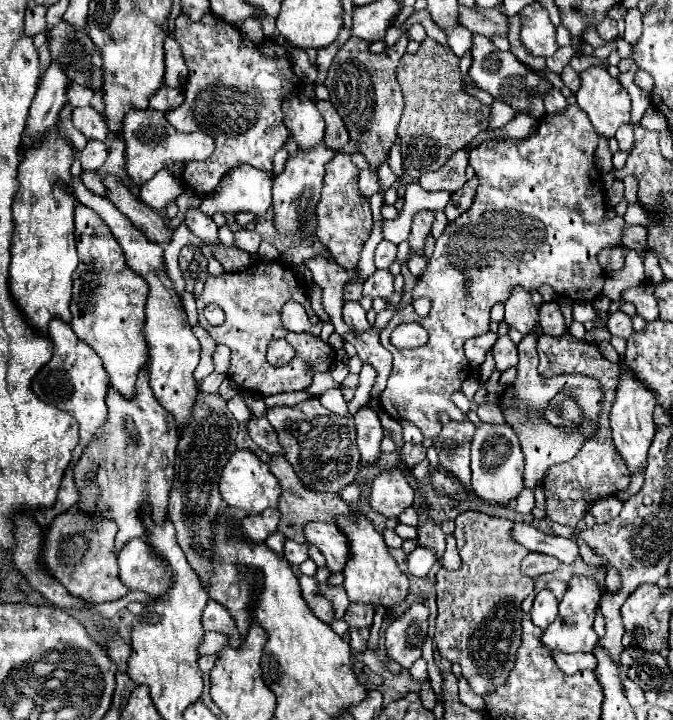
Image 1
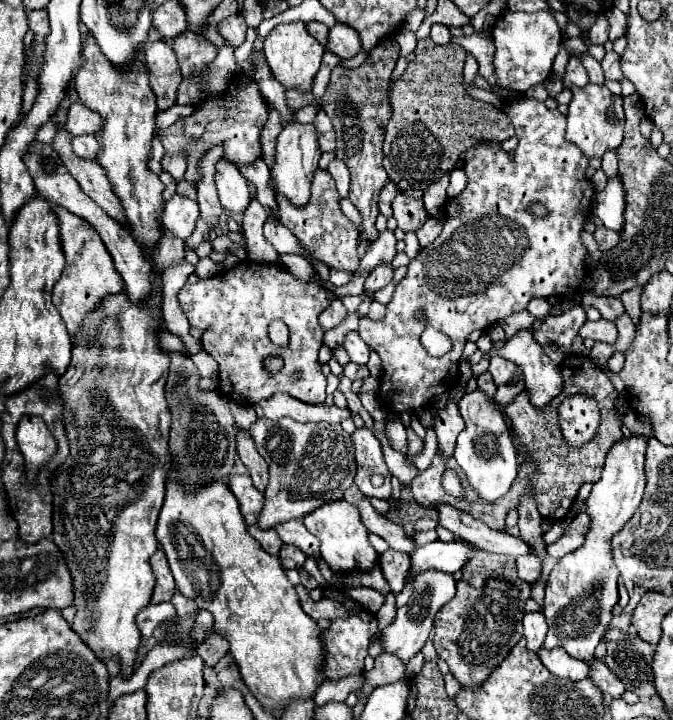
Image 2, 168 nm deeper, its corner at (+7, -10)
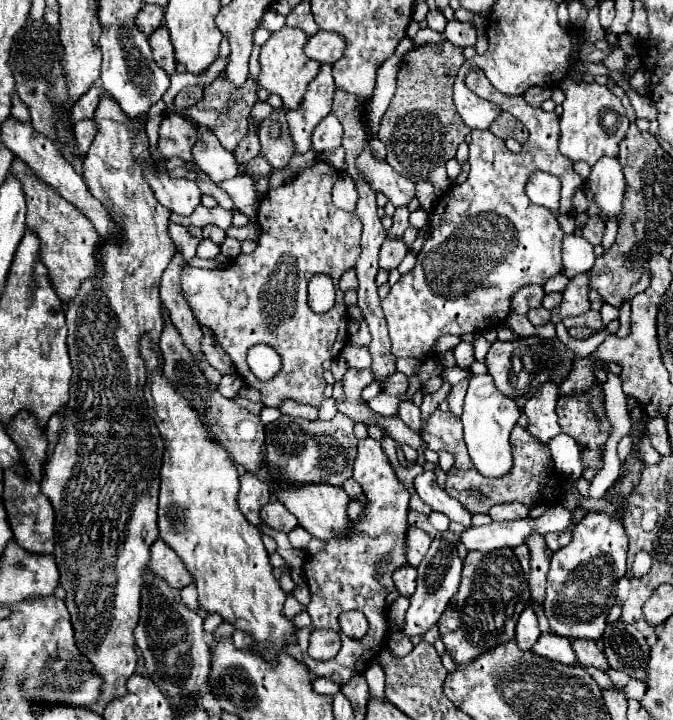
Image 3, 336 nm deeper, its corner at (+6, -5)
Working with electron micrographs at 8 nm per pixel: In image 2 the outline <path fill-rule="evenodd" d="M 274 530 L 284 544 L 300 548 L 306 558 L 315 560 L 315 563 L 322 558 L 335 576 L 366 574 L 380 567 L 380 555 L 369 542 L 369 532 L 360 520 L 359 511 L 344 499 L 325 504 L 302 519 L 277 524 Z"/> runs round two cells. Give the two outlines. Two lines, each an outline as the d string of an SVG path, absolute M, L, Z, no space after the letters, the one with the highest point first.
M344 499L330 502L302 518L307 530L320 542L322 559L335 573L335 576L366 574L380 567L379 554L369 542L369 532L360 520L359 511Z
M302 519L291 520L286 523L277 524L275 529L284 544L295 545L304 552L306 558L311 558L318 563L321 560L320 542L314 534L311 534Z

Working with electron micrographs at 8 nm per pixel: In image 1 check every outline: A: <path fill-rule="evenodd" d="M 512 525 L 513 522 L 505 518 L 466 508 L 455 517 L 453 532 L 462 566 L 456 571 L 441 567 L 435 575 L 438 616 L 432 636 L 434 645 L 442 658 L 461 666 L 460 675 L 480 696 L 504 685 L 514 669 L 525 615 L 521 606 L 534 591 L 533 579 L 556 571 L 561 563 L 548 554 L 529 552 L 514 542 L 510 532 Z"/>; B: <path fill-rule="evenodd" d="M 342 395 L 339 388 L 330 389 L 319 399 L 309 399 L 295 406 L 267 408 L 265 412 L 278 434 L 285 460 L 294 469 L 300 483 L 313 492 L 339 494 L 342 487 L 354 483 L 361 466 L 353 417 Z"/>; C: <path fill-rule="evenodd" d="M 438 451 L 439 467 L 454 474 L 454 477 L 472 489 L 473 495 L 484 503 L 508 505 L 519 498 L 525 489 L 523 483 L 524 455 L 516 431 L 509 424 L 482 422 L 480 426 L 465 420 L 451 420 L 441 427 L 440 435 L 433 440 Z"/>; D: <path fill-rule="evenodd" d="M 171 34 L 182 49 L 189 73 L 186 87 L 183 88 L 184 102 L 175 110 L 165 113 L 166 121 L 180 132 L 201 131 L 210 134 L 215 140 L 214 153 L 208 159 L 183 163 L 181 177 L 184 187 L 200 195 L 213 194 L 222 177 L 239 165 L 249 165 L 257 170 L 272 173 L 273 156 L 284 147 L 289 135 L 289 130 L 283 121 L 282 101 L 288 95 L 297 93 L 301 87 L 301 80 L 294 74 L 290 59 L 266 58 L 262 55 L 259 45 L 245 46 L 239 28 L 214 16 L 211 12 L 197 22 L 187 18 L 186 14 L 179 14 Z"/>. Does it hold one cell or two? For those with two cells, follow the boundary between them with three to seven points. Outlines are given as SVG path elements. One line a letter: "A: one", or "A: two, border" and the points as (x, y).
A: two, border (529, 552), (521, 560), (519, 568), (532, 579)
B: two, border (319, 399), (323, 405), (339, 415), (351, 416)
C: two, border (476, 427), (469, 441), (471, 488)
D: one

